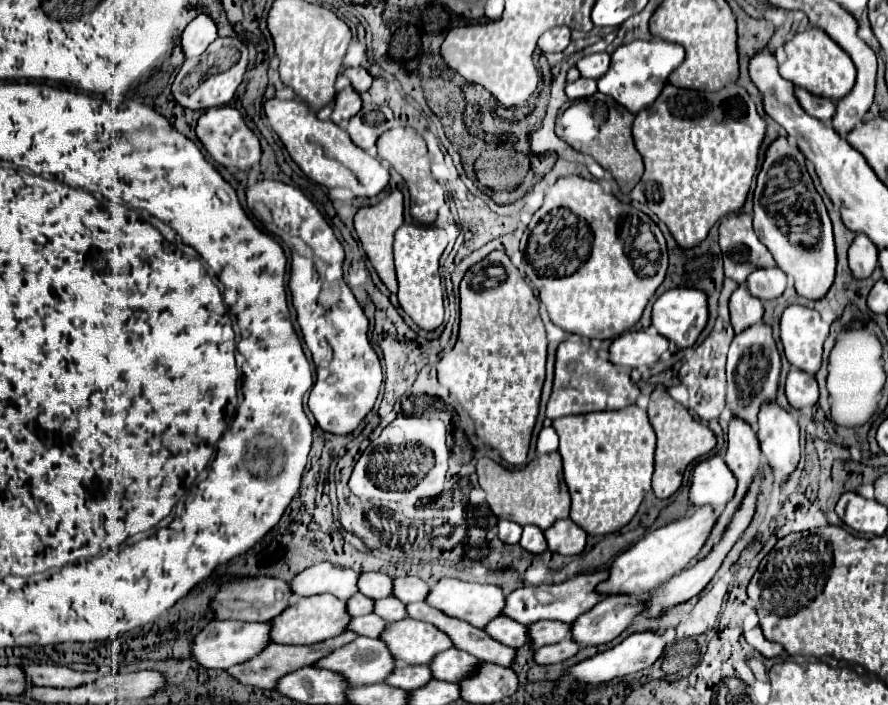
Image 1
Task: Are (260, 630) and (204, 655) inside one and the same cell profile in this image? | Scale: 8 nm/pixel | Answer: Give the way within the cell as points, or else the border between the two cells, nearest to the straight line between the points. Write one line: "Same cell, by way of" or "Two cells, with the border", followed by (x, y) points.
Same cell, by way of (230, 652)

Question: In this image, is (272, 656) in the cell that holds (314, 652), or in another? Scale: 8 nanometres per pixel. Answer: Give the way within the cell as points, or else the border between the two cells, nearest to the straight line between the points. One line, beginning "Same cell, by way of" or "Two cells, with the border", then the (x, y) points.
Same cell, by way of (293, 659)

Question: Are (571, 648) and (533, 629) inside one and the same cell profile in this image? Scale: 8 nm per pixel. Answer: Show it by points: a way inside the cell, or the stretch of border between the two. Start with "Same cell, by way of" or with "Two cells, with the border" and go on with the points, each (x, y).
Two cells, with the border (535, 649), (540, 648), (540, 646), (547, 646), (548, 644), (557, 644), (558, 642), (566, 641), (566, 638), (570, 637)

